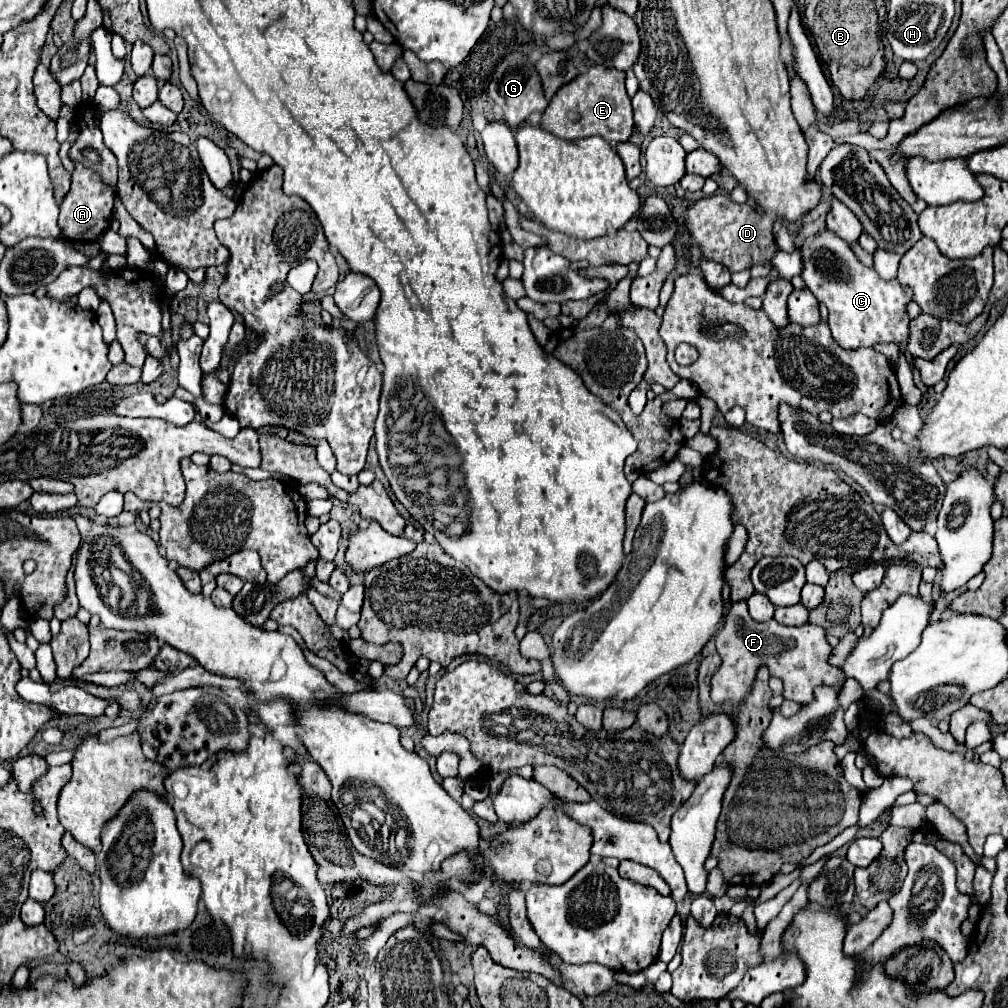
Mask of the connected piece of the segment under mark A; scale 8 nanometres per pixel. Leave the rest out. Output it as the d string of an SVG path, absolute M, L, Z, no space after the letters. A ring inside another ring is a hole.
M74 162L72 172L72 188L66 194L66 198L60 204L60 220L58 226L62 230L62 236L72 242L96 242L102 232L108 230L112 220L112 208L114 208L114 190L102 182L100 174L86 168L82 162Z

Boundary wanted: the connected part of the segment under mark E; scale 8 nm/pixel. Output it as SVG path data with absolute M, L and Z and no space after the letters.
M592 66L586 74L576 76L576 80L558 90L542 116L542 128L564 140L602 136L604 140L616 144L628 142L634 132L634 118L624 80L626 72L620 72L616 68Z

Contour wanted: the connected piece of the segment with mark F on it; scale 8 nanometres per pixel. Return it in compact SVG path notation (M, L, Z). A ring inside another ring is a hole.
M744 600L734 602L728 614L724 616L722 628L718 630L716 650L722 658L720 670L712 676L712 700L722 704L730 700L738 706L748 694L754 682L756 670L764 664L772 676L784 682L784 700L794 700L798 704L808 704L814 700L814 688L820 684L842 688L844 676L840 668L826 664L832 648L826 642L826 632L820 626L804 624L804 626L782 626L774 620L756 622L748 614L748 606Z

